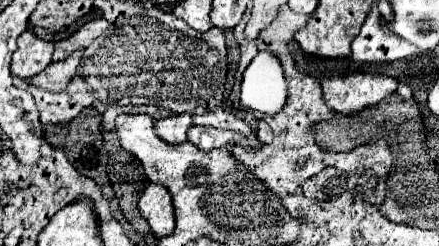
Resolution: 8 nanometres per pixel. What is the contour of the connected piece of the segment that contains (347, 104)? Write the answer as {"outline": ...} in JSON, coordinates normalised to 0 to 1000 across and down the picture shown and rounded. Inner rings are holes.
{"outline":[[[806,297],[793,313],[743,321],[733,337],[743,427],[788,467],[866,419],[875,394],[897,378],[902,354],[907,329],[897,313],[847,297]]]}

